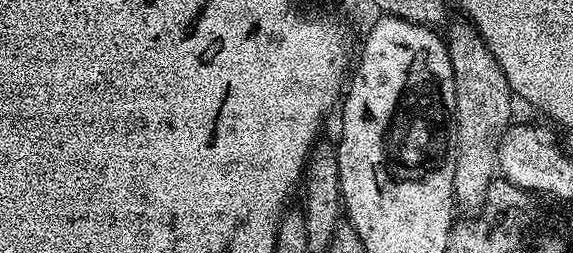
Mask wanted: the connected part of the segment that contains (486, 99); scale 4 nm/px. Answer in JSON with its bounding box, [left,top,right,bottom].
[446,21,514,212]

